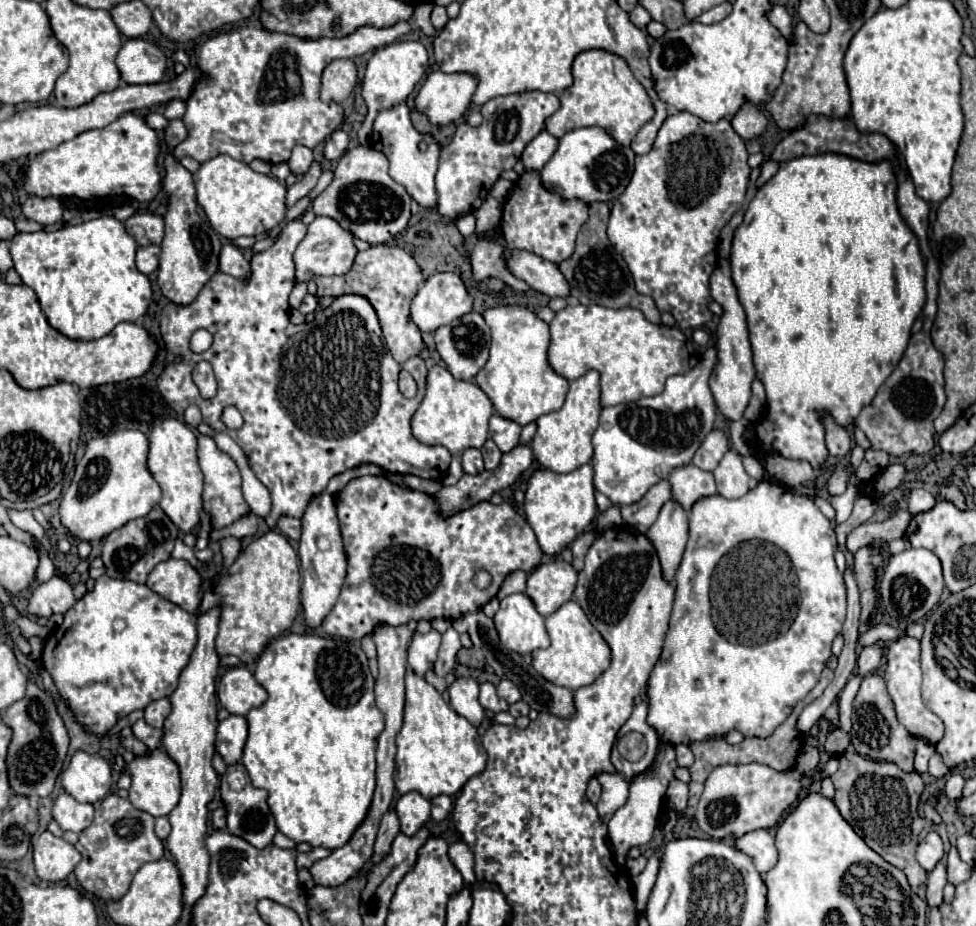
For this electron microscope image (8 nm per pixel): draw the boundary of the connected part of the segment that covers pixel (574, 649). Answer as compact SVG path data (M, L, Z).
M567 601L561 609L557 609L545 619L545 625L551 645L547 649L533 651L533 667L553 685L561 685L575 691L579 687L591 685L609 667L609 645L605 643L605 639L601 639L601 633L589 623L577 601Z

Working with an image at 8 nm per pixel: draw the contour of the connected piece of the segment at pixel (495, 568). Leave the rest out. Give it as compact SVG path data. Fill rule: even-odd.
M359 477L349 481L347 487L335 497L335 503L349 567L341 595L335 607L323 619L323 629L331 637L363 639L365 635L371 635L381 623L397 627L411 619L457 619L467 611L481 609L489 599L493 599L509 573L531 573L541 561L541 549L533 529L509 503L493 505L485 501L449 519L443 519L437 513L437 505L431 495L413 489L401 489L385 477ZM477 569L487 569L493 575L493 583L485 591L473 585L473 573Z

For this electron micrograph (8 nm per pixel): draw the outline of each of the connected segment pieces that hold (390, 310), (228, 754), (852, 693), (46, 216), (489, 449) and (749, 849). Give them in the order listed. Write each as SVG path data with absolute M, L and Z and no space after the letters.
M381 243L381 245L369 247L365 253L359 253L349 275L315 277L313 281L317 283L317 297L333 297L335 299L335 297L341 297L347 293L365 297L373 305L373 309L379 317L383 337L385 337L385 343L387 343L393 359L403 363L409 357L417 355L423 347L421 331L409 317L409 305L417 293L417 285L421 279L423 279L421 269L409 253L405 253L401 247L389 247L389 245Z
M229 715L217 727L215 749L227 765L233 765L241 759L243 747L247 741L247 719L243 715Z
M853 675L847 683L847 687L841 691L841 729L845 733L851 733L853 715L853 701L861 684L861 675Z
M29 197L23 203L23 215L27 219L33 219L37 223L43 225L53 225L62 221L63 205L61 201L54 197L45 199L37 199L37 197Z
M491 439L485 441L485 445L481 447L481 451L483 451L483 459L485 459L485 469L497 467L497 463L501 459L501 451L497 449L497 445Z
M751 831L749 835L737 839L735 847L755 861L755 867L761 875L765 875L777 865L779 853L775 847L775 837L769 831Z

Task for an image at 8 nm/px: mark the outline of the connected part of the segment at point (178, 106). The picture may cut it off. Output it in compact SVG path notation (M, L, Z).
M173 99L167 103L167 109L163 113L167 119L181 119L185 115L185 101L183 99Z

